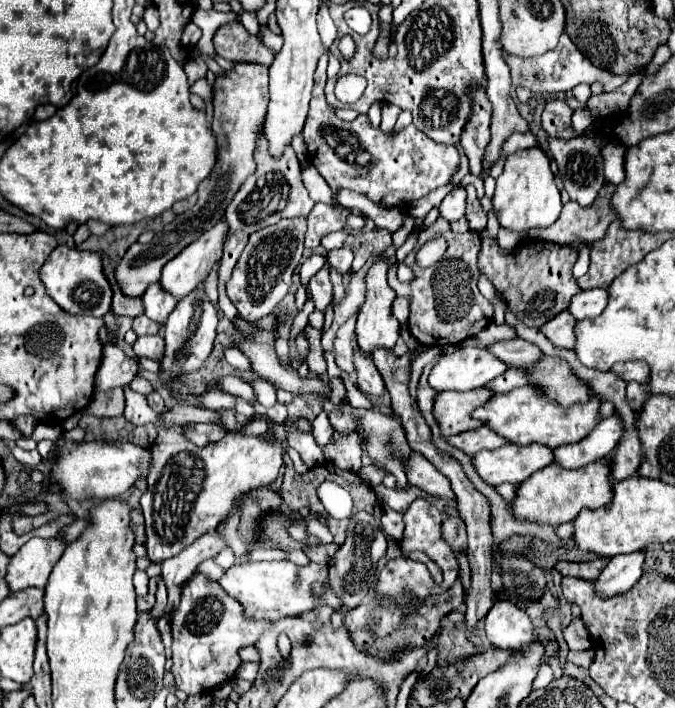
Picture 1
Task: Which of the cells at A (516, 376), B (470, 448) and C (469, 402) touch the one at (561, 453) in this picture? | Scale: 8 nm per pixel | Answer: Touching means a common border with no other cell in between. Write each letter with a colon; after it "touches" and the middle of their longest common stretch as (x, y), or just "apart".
A: apart
B: apart
C: apart

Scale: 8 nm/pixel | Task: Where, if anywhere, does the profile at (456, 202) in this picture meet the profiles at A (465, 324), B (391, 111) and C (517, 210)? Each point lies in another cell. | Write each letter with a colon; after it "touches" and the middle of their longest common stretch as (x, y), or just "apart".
A: touches (444, 219)
B: apart
C: apart

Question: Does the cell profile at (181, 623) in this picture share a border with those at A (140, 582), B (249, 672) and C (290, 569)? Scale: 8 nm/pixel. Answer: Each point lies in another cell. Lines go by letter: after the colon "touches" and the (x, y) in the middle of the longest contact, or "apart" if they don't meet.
A: apart
B: touches (237, 669)
C: touches (240, 604)

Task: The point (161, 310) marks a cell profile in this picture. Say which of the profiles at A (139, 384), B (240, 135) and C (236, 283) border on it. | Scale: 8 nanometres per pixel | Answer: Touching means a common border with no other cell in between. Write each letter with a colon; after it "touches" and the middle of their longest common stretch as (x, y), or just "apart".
A: apart
B: touches (147, 287)
C: apart

